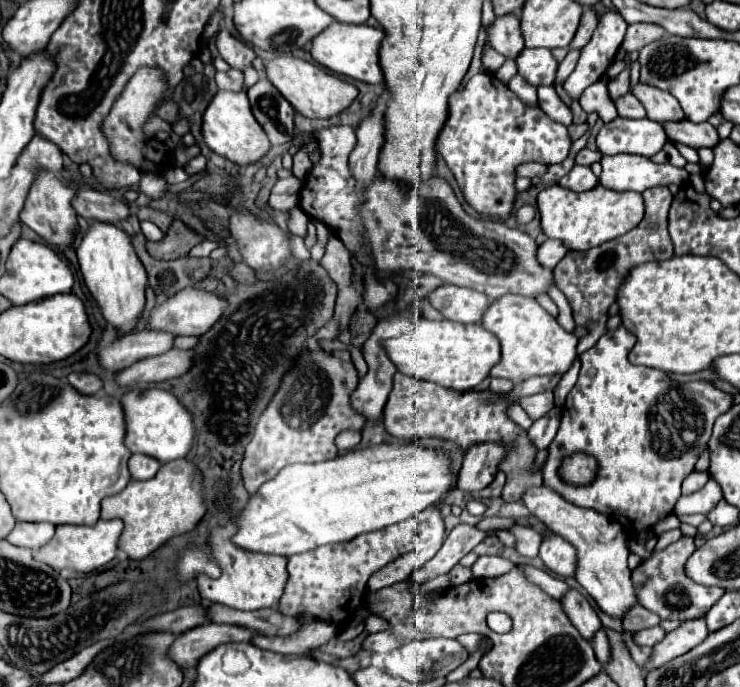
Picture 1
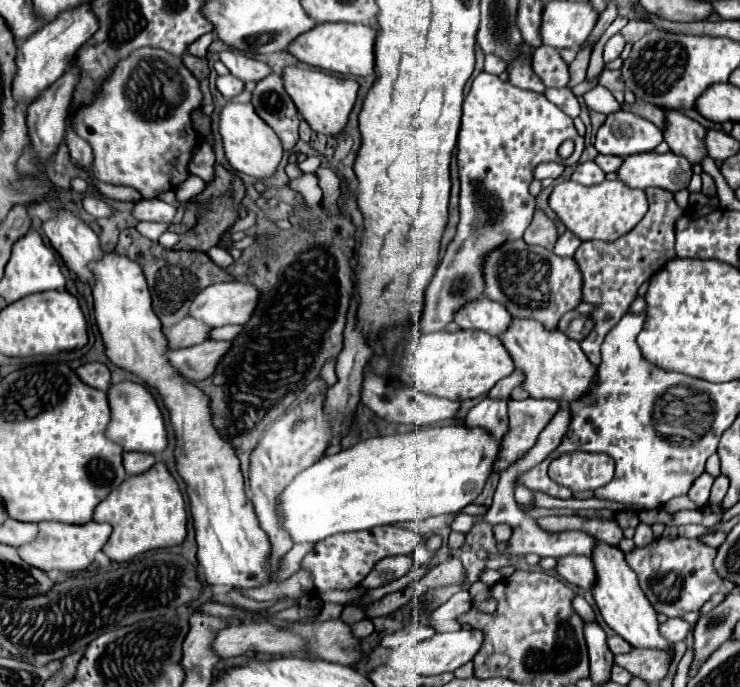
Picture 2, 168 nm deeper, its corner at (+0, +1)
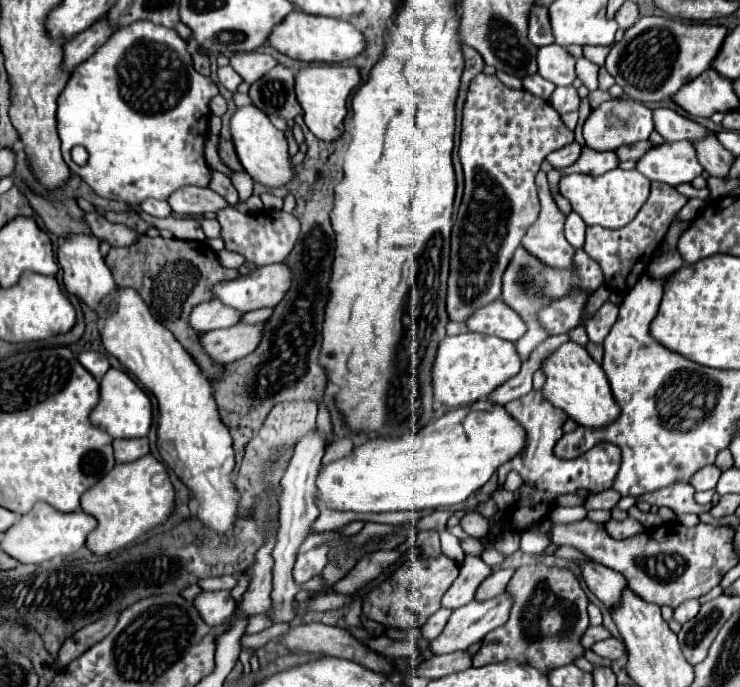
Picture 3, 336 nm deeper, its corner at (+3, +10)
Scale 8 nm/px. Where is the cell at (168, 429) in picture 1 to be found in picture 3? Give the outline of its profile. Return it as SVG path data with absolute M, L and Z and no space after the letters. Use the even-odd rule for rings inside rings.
M109 368L101 380L101 400L91 412L91 424L105 430L113 438L143 438L149 434L153 422L153 410L149 396L125 374L123 370Z

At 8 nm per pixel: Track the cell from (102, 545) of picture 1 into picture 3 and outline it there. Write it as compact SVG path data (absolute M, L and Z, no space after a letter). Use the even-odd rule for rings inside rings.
M35 504L35 508L29 514L21 516L15 528L9 528L9 532L1 536L1 546L9 556L13 556L23 564L41 564L55 556L75 554L79 548L85 546L85 540L95 526L97 526L97 520L83 510L63 514L51 508L49 504Z

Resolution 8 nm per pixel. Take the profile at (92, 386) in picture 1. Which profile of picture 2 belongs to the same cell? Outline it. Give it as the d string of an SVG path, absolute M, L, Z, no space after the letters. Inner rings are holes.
M104 363L80 365L76 369L76 373L90 387L96 387L96 389L102 389L102 391L106 391L110 387L110 371L108 371L108 367Z

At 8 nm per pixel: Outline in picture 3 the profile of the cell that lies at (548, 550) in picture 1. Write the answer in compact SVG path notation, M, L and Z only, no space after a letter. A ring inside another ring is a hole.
M575 560L575 564L579 566L581 574L583 574L583 580L587 584L587 588L607 606L611 608L617 600L619 600L619 590L623 586L627 586L623 574L611 570L611 568L605 568L603 564L597 564L597 562L591 562L591 560Z

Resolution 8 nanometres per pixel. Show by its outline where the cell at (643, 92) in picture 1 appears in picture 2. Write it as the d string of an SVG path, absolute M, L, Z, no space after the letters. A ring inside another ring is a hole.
M666 111L666 119L668 125L664 131L664 141L676 155L682 155L688 161L700 165L702 159L708 157L704 143L706 129L678 111Z

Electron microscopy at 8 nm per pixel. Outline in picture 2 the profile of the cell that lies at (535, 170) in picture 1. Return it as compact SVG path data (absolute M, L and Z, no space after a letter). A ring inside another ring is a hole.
M542 163L536 167L534 171L534 177L536 179L546 179L546 177L552 177L552 179L558 179L562 173L564 173L566 167L562 167L562 163Z

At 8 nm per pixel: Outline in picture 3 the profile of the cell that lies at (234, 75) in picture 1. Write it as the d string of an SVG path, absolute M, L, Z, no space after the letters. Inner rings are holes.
M231 66L219 68L219 70L217 70L217 76L219 76L219 82L221 82L227 90L231 90L231 92L235 92L237 86L243 82L243 78L241 78Z

